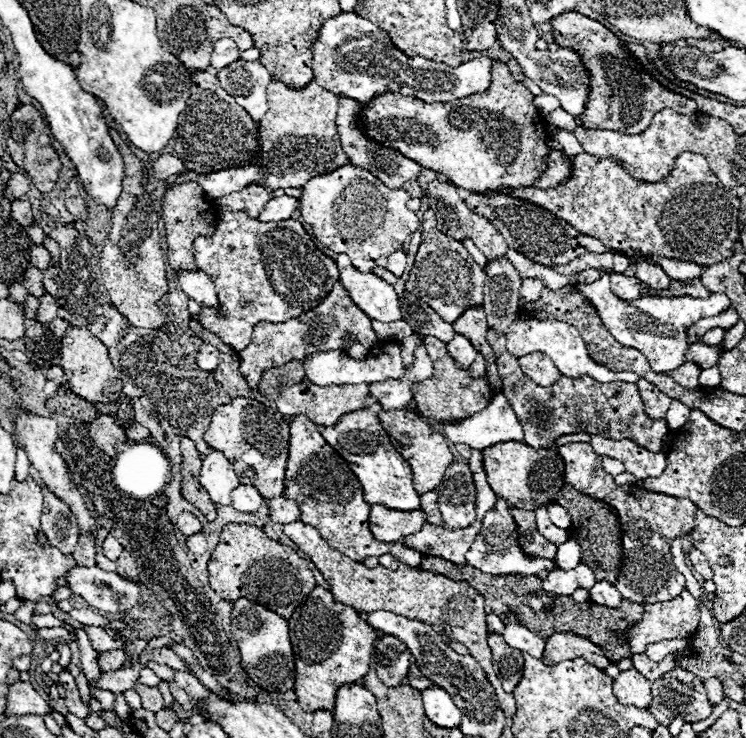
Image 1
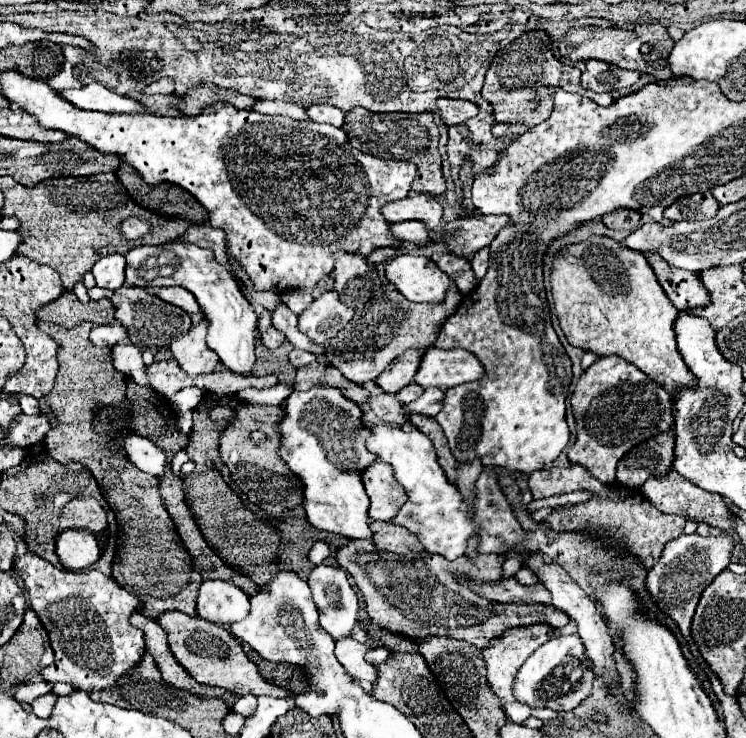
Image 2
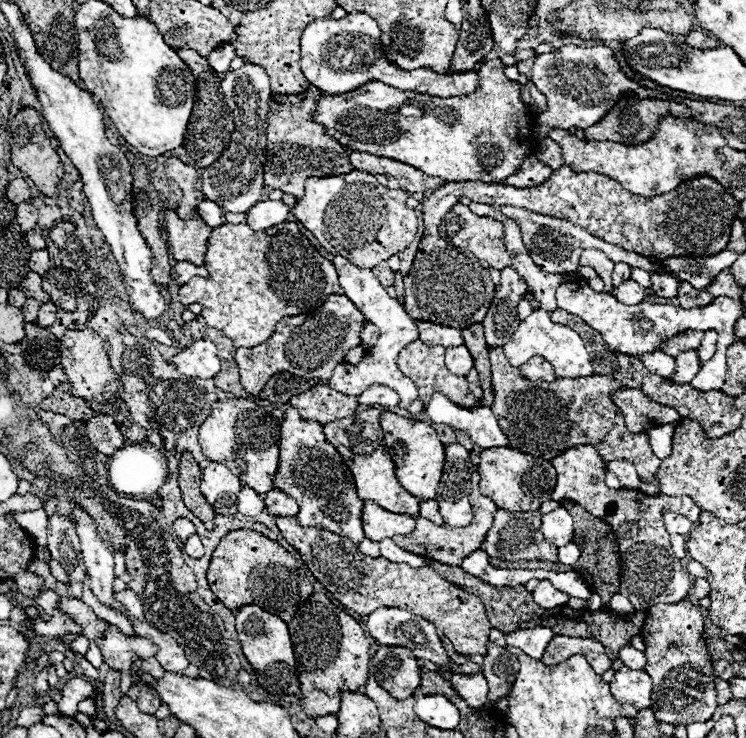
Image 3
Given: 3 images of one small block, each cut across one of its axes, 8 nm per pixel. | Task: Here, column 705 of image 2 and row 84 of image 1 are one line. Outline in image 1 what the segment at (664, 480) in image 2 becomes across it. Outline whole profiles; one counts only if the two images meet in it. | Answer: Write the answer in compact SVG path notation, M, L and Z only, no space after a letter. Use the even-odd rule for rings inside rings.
M498 58L492 60L492 78L490 78L490 88L486 92L476 92L472 96L458 98L452 102L432 102L432 104L412 96L402 96L398 92L384 92L362 106L358 122L362 126L362 132L370 140L386 148L398 150L410 160L416 160L420 166L434 170L436 174L444 174L450 180L450 184L472 192L486 192L506 186L510 188L532 186L532 182L538 176L542 176L546 168L542 158L550 152L546 144L548 126L532 102L530 90L524 84L520 84L510 74L506 62Z

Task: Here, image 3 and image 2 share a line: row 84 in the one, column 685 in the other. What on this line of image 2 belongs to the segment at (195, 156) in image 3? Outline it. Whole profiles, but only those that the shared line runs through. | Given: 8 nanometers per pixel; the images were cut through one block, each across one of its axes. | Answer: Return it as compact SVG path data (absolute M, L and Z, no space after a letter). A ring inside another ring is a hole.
M704 192L704 194L694 194L694 196L684 196L682 200L676 200L670 208L666 208L664 216L668 220L680 222L680 220L688 220L688 222L700 222L700 220L710 220L718 214L720 204L716 202L716 198L712 196L712 192Z

